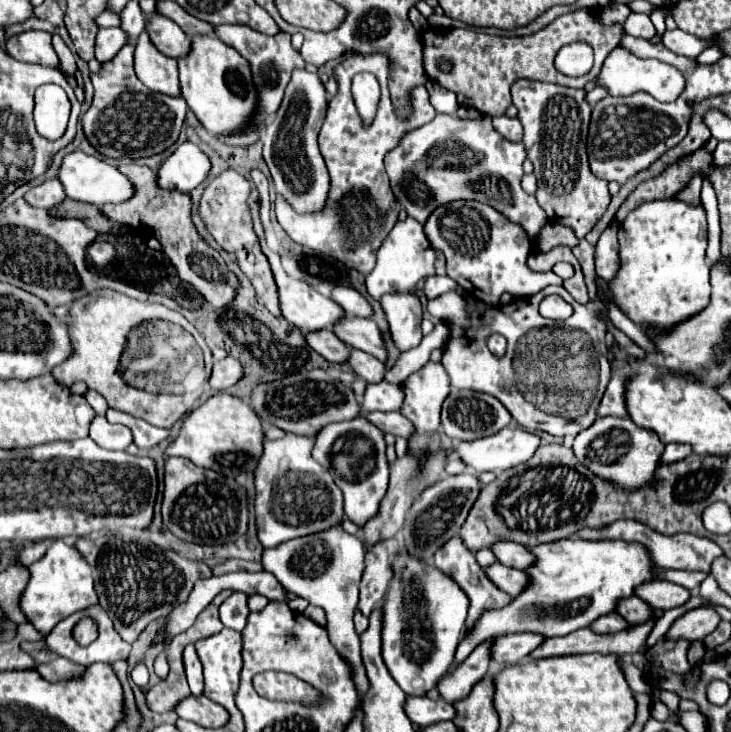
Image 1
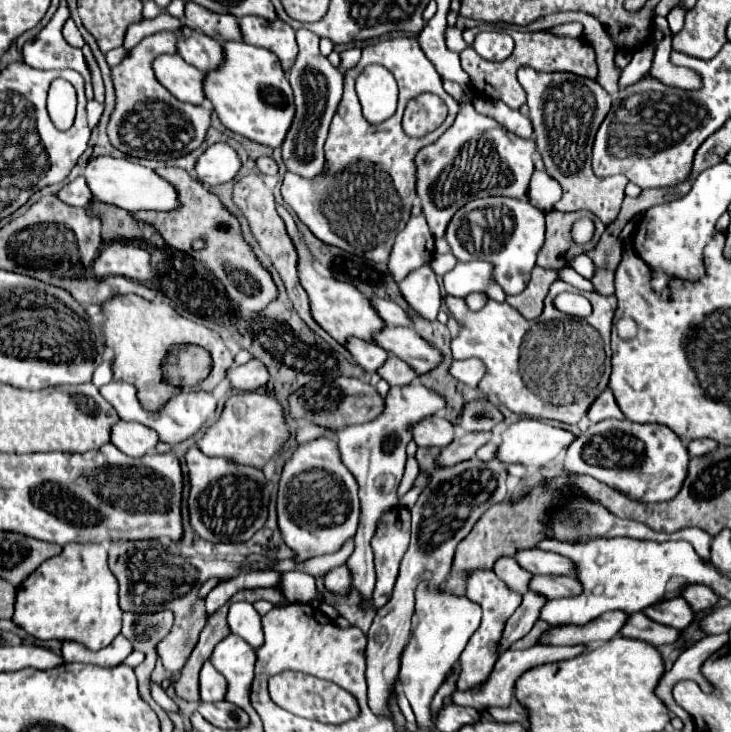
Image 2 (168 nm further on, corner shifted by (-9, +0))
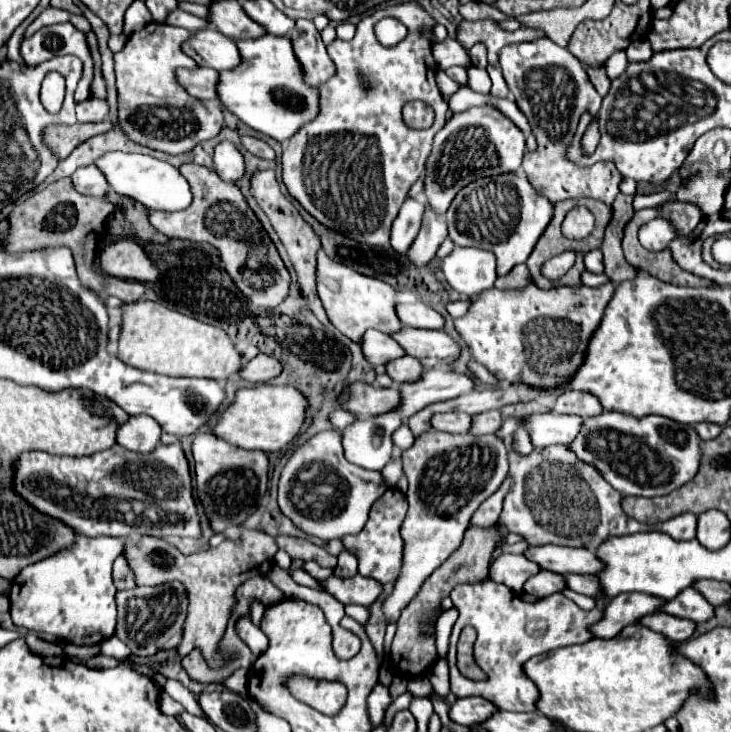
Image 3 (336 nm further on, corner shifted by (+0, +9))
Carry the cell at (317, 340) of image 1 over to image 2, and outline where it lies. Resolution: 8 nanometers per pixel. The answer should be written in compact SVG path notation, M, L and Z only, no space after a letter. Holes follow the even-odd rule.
M349 339L349 343L345 343L345 349L353 355L355 363L361 365L367 373L377 371L377 367L381 367L381 363L389 357L389 353L383 351L377 343L363 339Z

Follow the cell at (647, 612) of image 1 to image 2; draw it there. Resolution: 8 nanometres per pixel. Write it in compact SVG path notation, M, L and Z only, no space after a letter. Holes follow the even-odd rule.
M681 597L665 599L665 603L655 603L653 607L647 607L643 613L649 619L675 629L685 629L693 621L693 611Z

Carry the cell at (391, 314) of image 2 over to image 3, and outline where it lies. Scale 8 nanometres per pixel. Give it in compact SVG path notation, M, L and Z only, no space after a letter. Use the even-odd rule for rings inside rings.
M398 304L396 312L400 322L404 322L404 326L430 328L430 330L444 328L444 318L426 304Z

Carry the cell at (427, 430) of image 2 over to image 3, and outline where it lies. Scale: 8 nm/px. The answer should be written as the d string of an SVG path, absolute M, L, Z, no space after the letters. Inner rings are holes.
M452 412L452 414L436 414L432 418L432 428L442 430L442 432L452 432L452 434L462 434L472 428L472 416L462 414L462 412Z

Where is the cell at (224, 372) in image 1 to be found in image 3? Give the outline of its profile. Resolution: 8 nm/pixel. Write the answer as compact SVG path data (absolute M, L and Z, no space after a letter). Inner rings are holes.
M258 354L256 358L252 358L250 362L246 362L240 370L240 376L252 384L262 384L262 382L270 382L274 378L280 376L280 360L268 356L268 354Z

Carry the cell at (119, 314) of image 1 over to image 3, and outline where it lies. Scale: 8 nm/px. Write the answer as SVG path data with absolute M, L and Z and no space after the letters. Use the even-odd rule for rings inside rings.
M150 300L124 304L122 310L124 316L118 358L128 366L164 376L196 376L218 382L228 380L242 366L240 352L234 348L228 334L218 326L204 324Z

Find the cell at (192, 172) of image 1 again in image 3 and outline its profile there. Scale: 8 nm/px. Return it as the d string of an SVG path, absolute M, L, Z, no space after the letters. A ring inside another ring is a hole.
M222 142L214 150L214 170L226 182L236 182L244 176L244 156L232 142Z

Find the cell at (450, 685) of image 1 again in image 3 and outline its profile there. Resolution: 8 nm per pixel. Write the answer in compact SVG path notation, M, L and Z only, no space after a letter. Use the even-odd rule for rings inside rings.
M540 570L536 576L528 578L524 584L526 594L546 594L546 596L550 596L554 592L562 592L566 588L568 586L564 582L564 576L550 572L550 570Z

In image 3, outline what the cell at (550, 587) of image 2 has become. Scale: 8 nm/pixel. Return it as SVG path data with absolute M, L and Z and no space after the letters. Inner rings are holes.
M568 574L566 576L566 582L568 582L568 588L580 592L580 594L586 594L586 596L600 596L602 594L602 586L600 586L600 580L598 576L590 576L590 574Z

